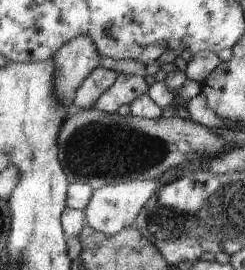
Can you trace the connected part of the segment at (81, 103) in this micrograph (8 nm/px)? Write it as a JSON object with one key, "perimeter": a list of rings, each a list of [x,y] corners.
{"perimeter":[[[98,66],[78,87],[73,104],[73,110],[94,108],[94,103],[118,79],[118,72]]]}

